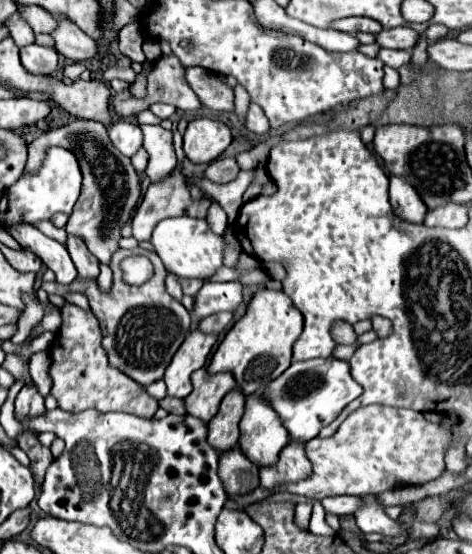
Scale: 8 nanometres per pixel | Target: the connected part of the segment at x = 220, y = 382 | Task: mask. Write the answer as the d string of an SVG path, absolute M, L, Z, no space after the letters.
M205 367L197 369L191 375L191 381L193 381L193 393L185 397L187 413L203 421L215 417L225 393L237 385L231 373L209 373Z

